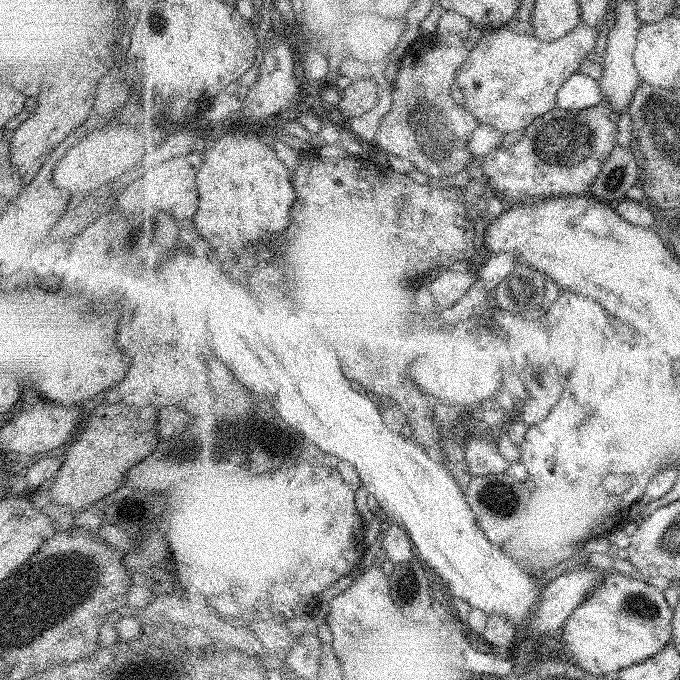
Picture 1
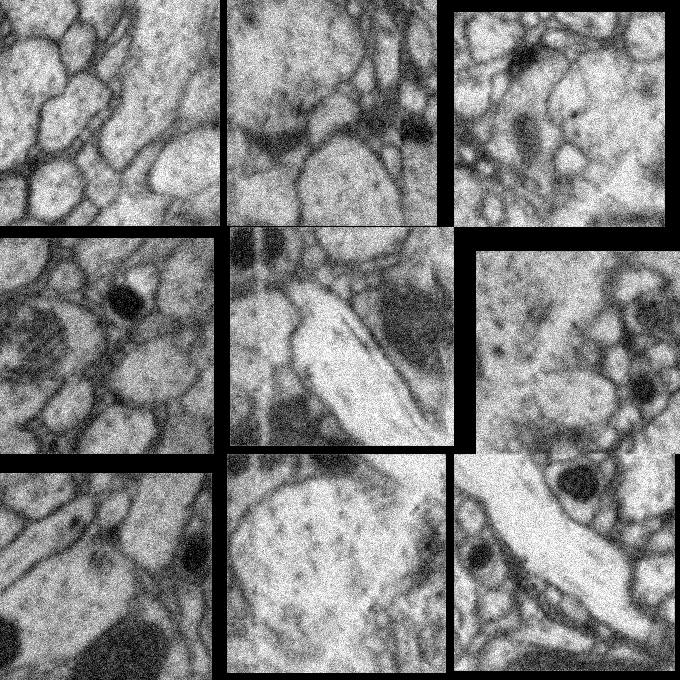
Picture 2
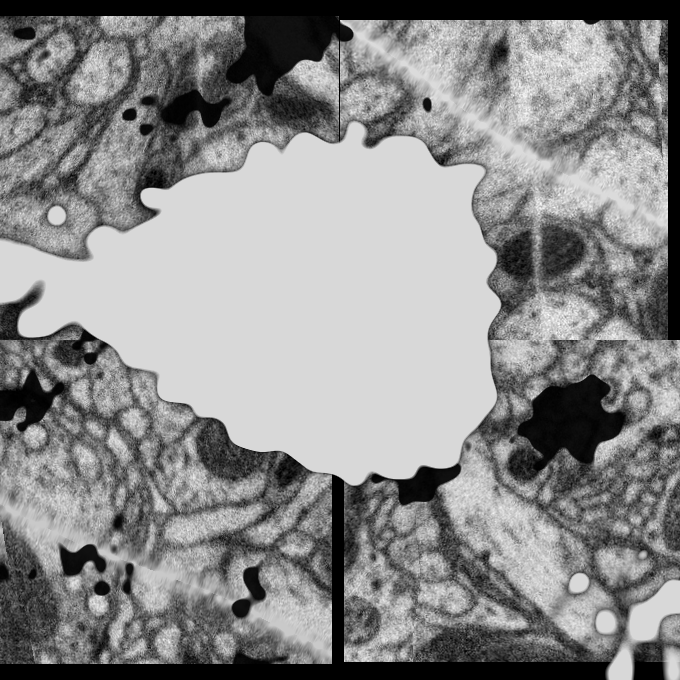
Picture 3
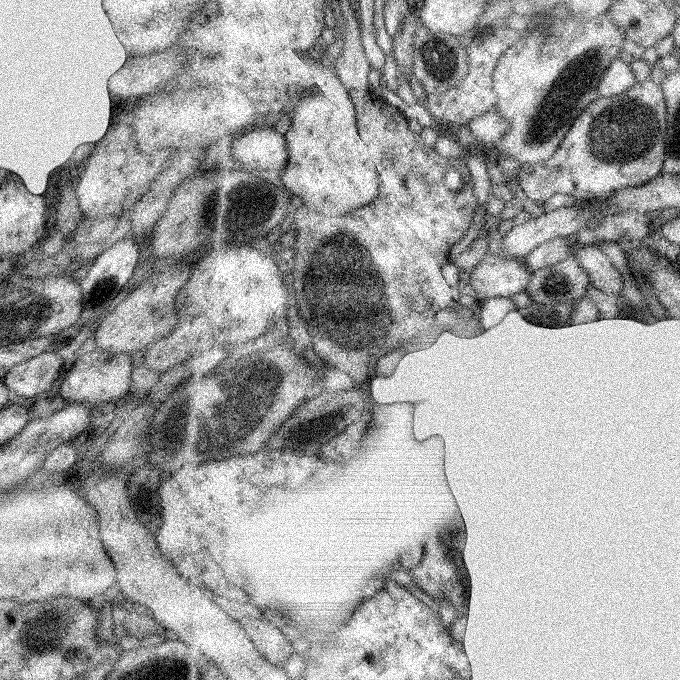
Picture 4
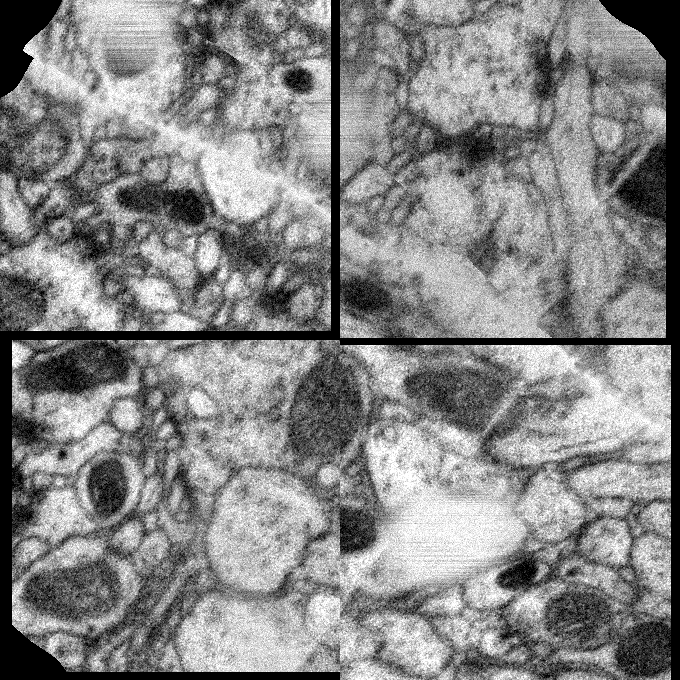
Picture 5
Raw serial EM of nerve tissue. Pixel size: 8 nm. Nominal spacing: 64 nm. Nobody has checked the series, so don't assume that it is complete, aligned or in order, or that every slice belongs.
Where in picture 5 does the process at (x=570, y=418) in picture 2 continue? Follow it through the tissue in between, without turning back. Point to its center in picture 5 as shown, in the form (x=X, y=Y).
(x=238, y=181)

